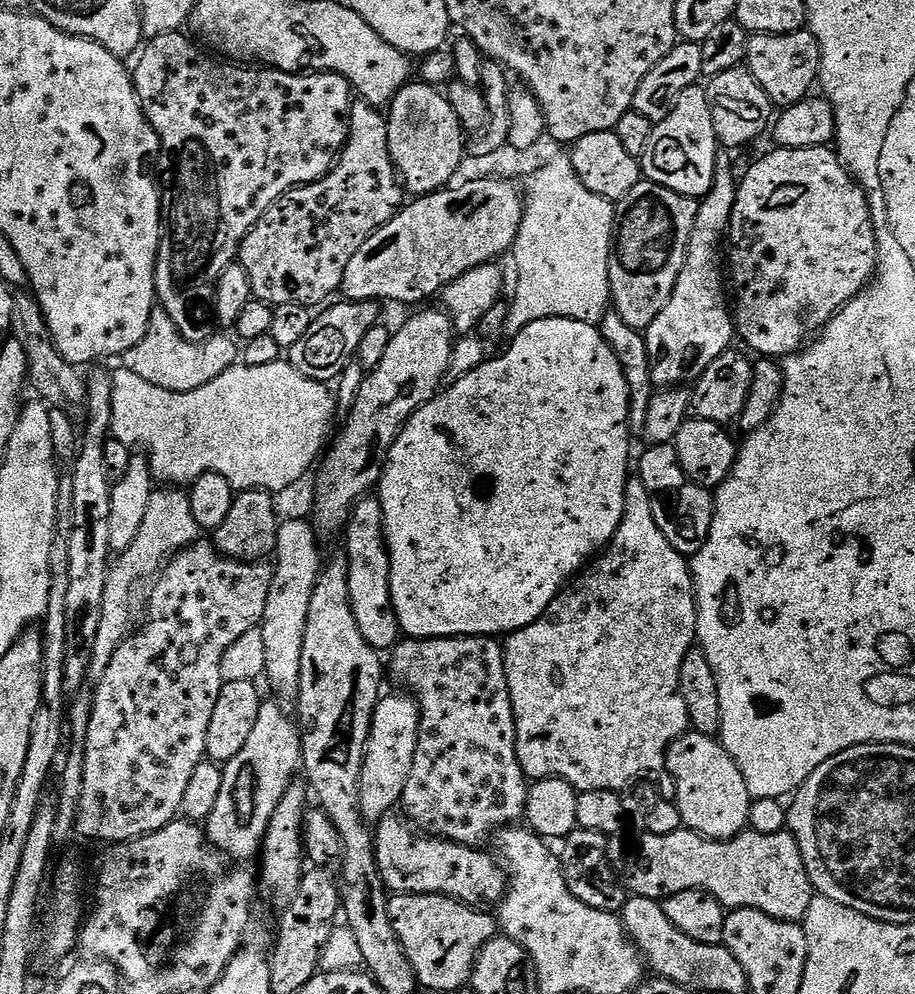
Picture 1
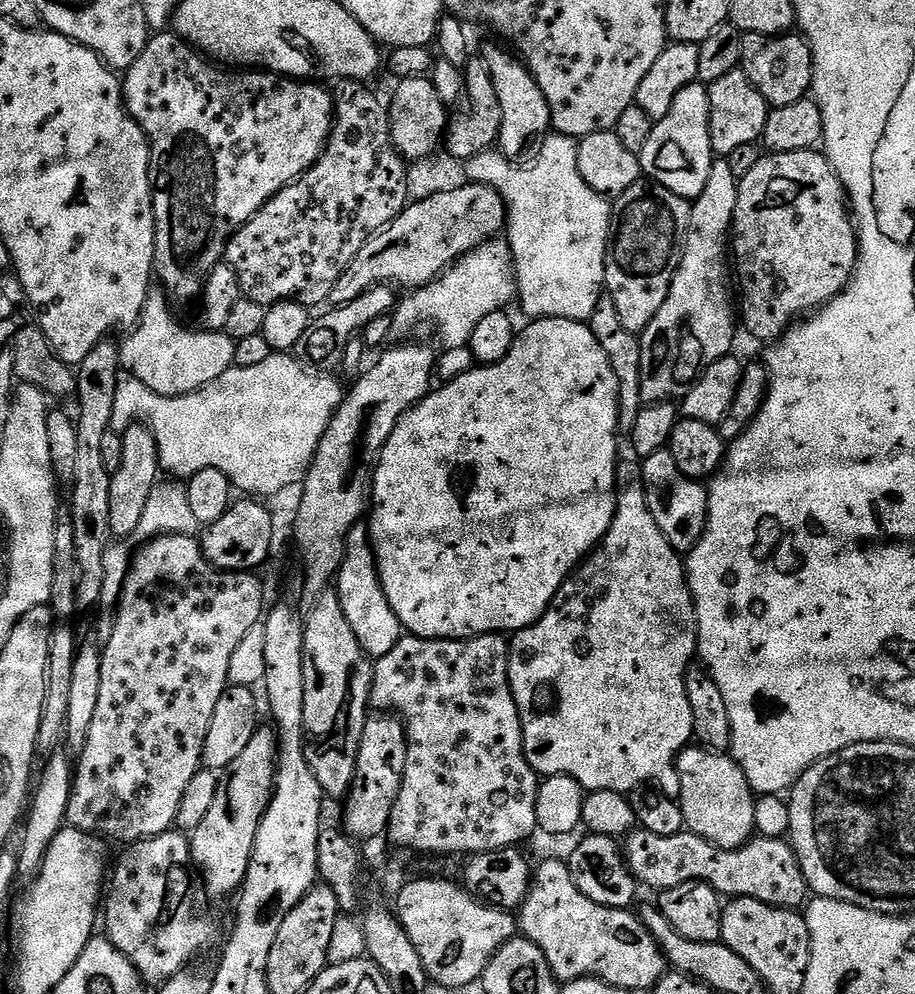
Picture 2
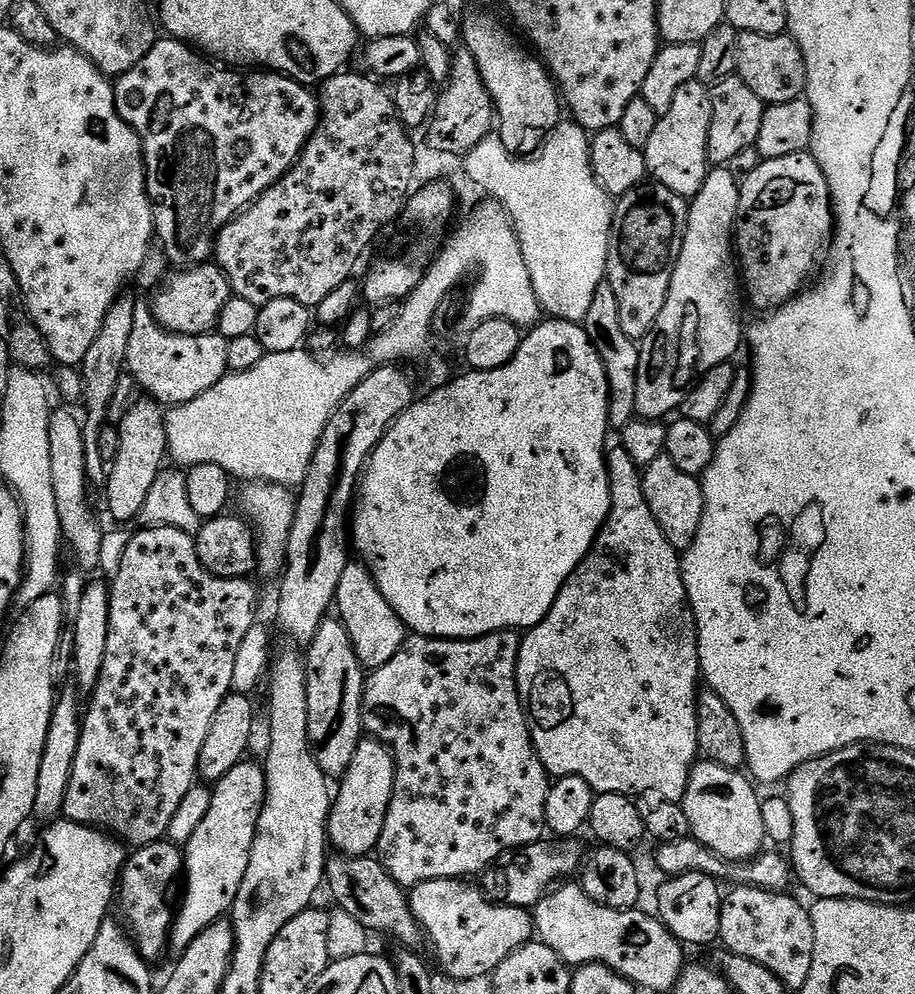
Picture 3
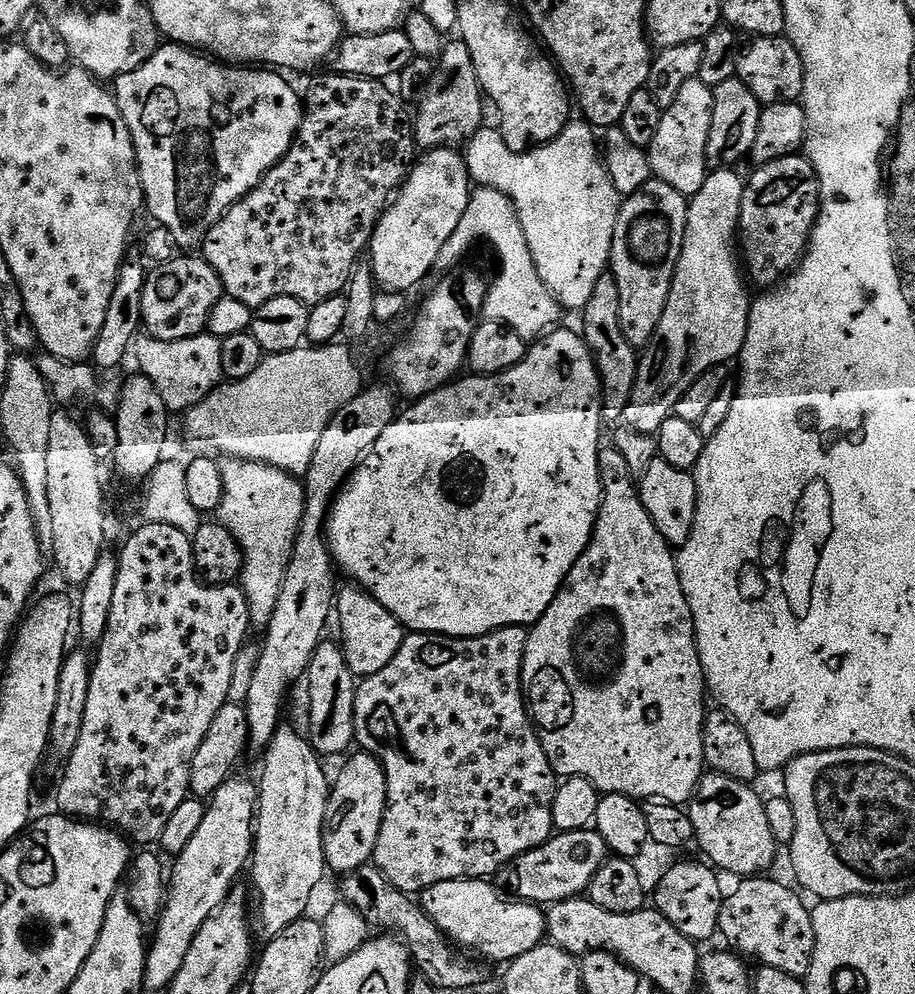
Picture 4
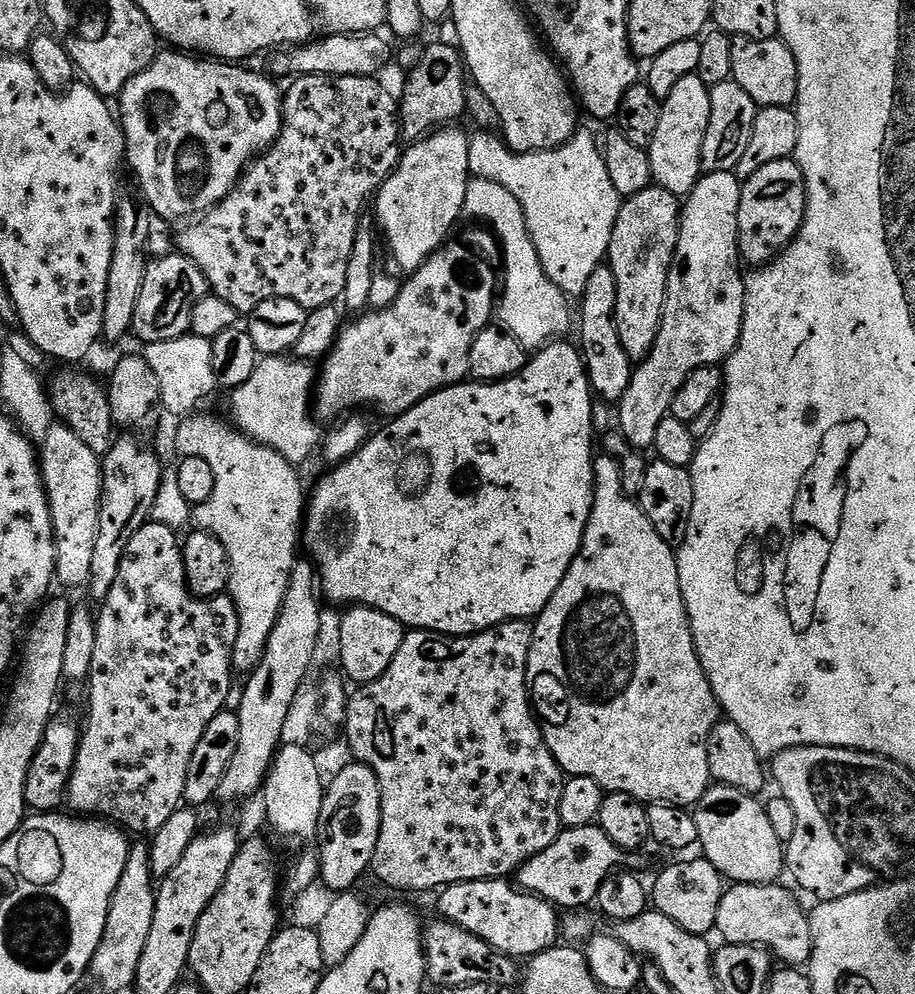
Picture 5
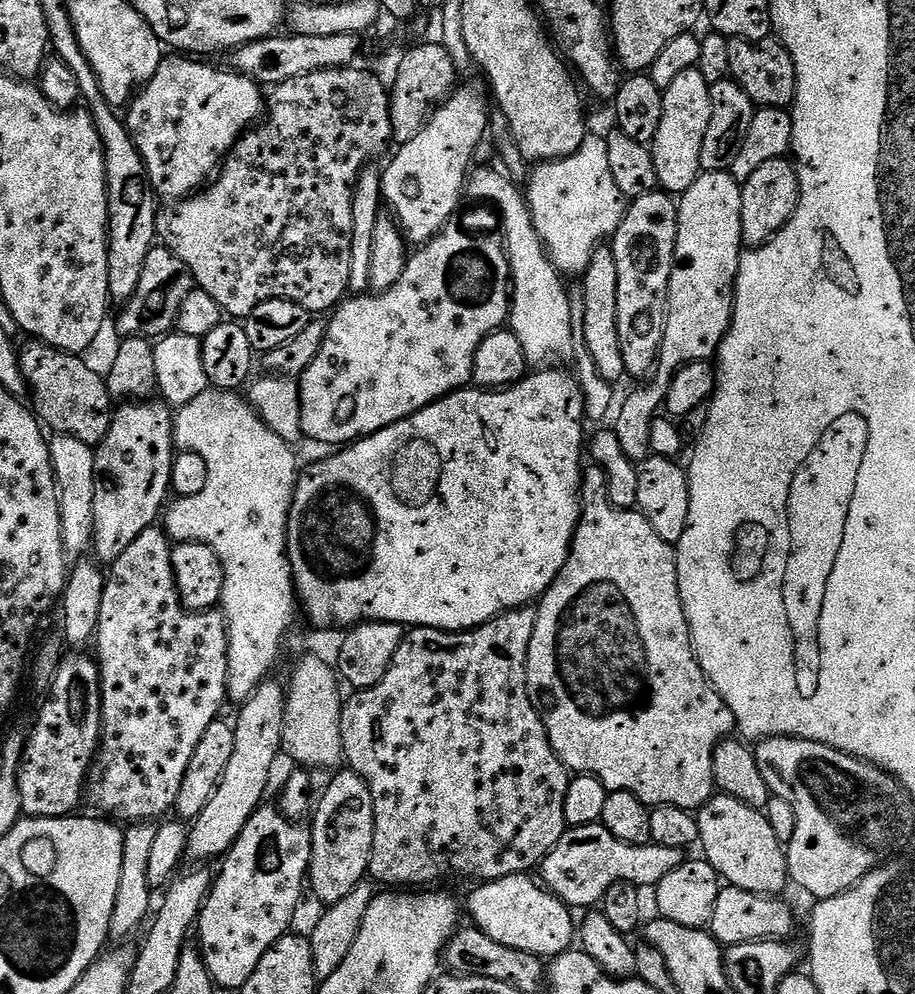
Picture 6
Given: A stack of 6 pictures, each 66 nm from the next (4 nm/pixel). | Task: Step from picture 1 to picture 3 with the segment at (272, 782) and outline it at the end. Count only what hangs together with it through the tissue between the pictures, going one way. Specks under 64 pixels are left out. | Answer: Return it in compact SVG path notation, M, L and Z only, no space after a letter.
M248 763L234 766L226 778L215 781L210 810L198 825L198 830L194 830L194 838L183 845L182 899L170 933L173 953L187 950L190 942L194 942L206 926L231 913L234 898L238 898L238 886L242 886L242 878L246 878L246 866L250 866L250 850L254 846L254 834L266 790L263 767L259 763Z

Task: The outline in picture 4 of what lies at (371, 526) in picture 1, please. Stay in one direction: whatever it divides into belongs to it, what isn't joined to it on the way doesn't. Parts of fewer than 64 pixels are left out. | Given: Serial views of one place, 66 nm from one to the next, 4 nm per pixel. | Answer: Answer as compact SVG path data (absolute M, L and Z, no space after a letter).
M359 586L341 587L334 601L335 619L340 619L338 643L344 649L346 666L350 666L353 676L363 678L378 674L398 654L406 635L404 625L382 606L369 592Z

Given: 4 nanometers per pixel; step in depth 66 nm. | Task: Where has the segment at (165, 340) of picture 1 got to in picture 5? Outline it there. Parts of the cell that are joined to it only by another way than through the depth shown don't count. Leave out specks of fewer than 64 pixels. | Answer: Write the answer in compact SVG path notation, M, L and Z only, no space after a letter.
M179 336L170 338L170 342L154 342L147 345L142 352L146 362L150 362L150 370L158 378L158 387L162 389L160 402L163 411L175 418L193 415L196 408L218 385L214 378L214 350L212 342L201 336Z

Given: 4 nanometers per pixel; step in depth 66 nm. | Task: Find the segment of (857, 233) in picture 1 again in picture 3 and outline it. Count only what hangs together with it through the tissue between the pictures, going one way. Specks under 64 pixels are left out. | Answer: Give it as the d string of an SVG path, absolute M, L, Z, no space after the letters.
M811 151L786 154L786 158L760 160L757 165L748 177L740 180L734 256L738 261L743 291L744 288L748 291L749 302L760 311L760 314L767 314L783 306L809 283L808 275L815 270L819 260L821 263L833 239L834 217L828 183Z

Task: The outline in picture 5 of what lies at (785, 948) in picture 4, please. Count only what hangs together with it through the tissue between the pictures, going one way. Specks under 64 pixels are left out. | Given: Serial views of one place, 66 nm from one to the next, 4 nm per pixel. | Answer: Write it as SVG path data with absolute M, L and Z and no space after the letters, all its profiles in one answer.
M783 883L774 884L732 884L725 891L722 903L718 905L718 922L715 931L720 932L720 940L726 944L757 944L774 953L780 962L807 961L812 955L812 922L809 913L804 912L797 893L791 887L783 888Z

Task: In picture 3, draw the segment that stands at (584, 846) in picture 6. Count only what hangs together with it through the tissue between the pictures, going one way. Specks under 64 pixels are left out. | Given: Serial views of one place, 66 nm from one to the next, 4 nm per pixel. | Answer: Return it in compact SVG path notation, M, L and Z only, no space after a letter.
M545 838L539 840L537 844L528 844L525 848L503 852L496 863L483 873L484 895L500 902L507 902L513 908L535 909L536 904L553 885L565 878L575 877L579 873L586 852L585 849L580 849L578 841L579 839L576 838L560 838L553 842Z

